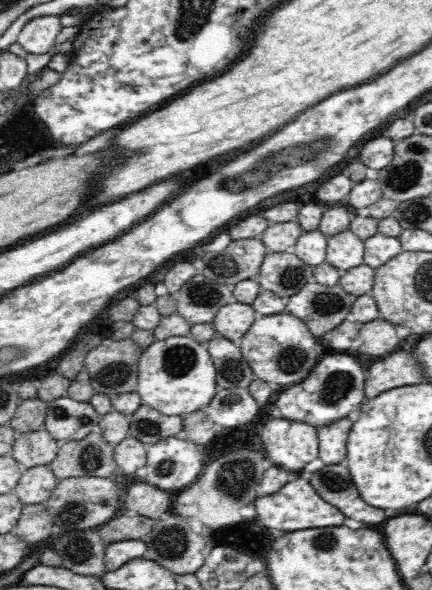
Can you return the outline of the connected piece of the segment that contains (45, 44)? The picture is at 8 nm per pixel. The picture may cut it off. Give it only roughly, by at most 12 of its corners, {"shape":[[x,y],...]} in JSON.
{"shape":[[61,17],[28,22],[17,43],[28,54],[46,54],[63,28]]}

